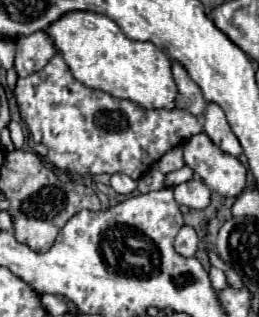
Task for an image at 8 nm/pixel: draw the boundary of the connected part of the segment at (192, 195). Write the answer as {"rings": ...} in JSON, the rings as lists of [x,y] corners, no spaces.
{"rings":[[[190,179],[190,181],[174,187],[176,203],[186,205],[196,211],[202,211],[210,205],[210,195],[212,195],[212,191],[200,179]]]}

